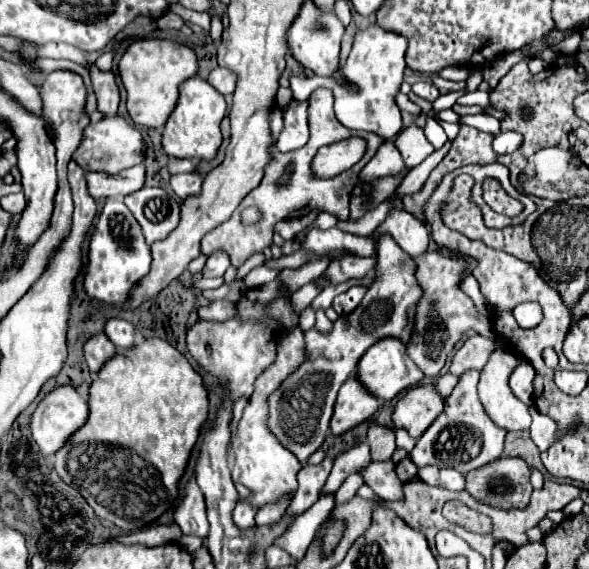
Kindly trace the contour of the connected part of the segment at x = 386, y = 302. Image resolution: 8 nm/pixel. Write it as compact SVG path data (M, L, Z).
M381 234L379 238L377 268L377 280L367 290L363 304L359 304L351 314L337 318L331 332L321 332L317 328L303 330L305 362L299 364L299 368L279 384L279 390L267 398L269 430L299 458L301 464L305 464L307 458L323 444L337 390L355 372L357 362L367 348L383 338L399 338L401 342L407 342L411 336L411 308L415 308L415 302L421 298L421 288L413 276L415 266L411 256L407 256L389 234Z

